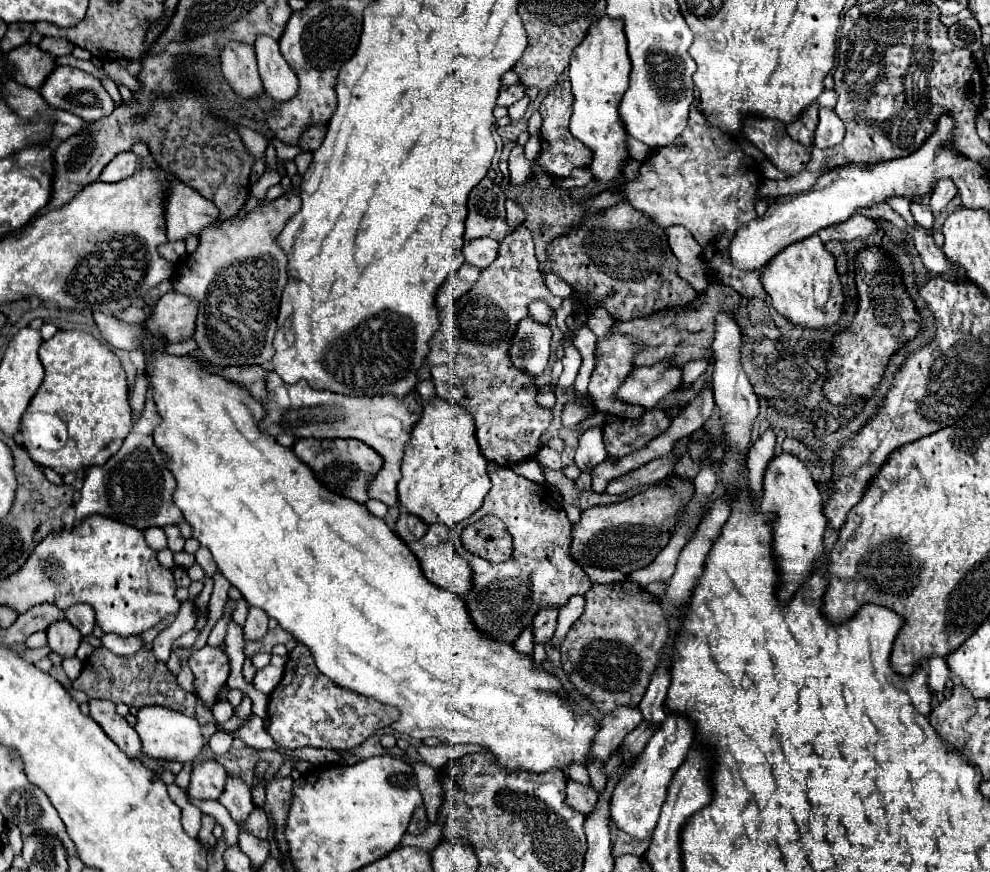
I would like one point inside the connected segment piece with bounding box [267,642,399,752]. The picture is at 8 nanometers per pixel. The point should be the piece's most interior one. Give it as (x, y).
(306, 709)

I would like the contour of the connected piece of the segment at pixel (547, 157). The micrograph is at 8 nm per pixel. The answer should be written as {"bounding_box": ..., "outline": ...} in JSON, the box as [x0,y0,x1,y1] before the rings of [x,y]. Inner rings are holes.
{"bounding_box":[537,80,593,178],"outline":[[[569,80],[555,84],[555,88],[543,98],[539,106],[539,112],[543,116],[543,126],[541,126],[541,152],[537,156],[537,164],[541,164],[541,168],[545,168],[549,176],[565,178],[575,168],[587,168],[593,158],[593,152],[583,142],[579,142],[567,128],[571,118],[571,106],[573,106],[573,92]]]}

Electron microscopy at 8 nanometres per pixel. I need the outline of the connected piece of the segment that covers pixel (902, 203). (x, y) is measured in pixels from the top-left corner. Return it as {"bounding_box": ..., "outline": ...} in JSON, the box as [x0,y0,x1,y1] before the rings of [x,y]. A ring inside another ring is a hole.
{"bounding_box":[887,197,916,226],"outline":[[[894,197],[891,198],[887,204],[897,212],[910,226],[916,226],[916,222],[914,221],[911,211],[910,211],[910,202],[907,199]]]}

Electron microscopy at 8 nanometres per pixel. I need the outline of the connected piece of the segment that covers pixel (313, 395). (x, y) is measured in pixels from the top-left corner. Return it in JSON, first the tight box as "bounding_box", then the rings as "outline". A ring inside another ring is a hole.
{"bounding_box":[261,371,421,506],"outline":[[[270,371],[267,386],[271,390],[271,398],[263,402],[267,416],[261,422],[261,430],[271,436],[277,434],[293,434],[295,438],[355,438],[375,448],[383,458],[381,472],[369,484],[369,498],[381,500],[387,506],[397,506],[397,482],[401,478],[401,456],[403,448],[409,442],[409,434],[413,426],[421,418],[421,404],[403,404],[393,394],[383,396],[345,396],[329,390],[313,390],[305,380],[297,384],[282,384],[280,376]],[[279,388],[279,390],[276,390]],[[285,392],[289,400],[285,398]],[[393,418],[401,424],[401,432],[393,434]]]}

